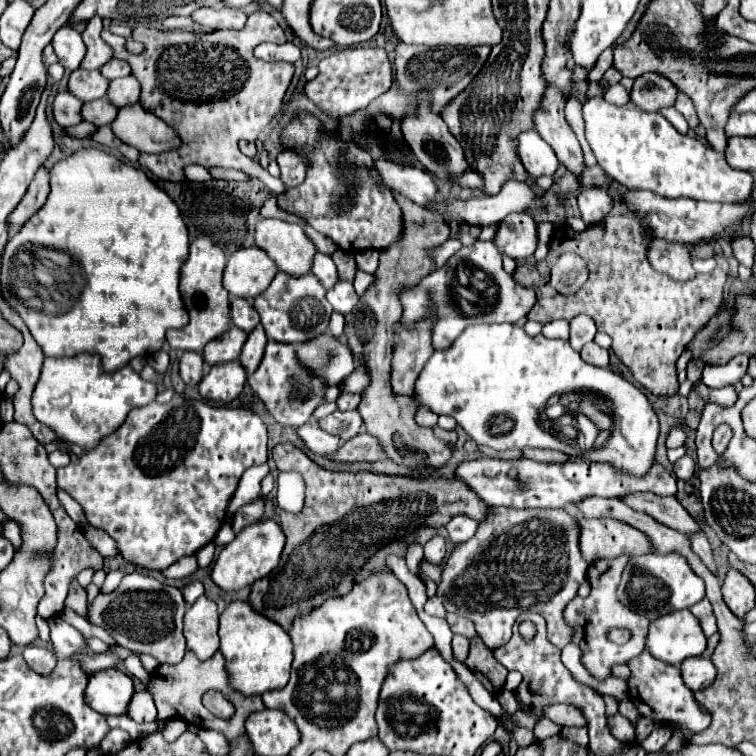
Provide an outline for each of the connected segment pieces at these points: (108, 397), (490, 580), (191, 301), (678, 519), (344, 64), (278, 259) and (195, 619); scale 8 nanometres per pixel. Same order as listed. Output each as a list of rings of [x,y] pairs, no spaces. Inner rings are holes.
[[[78,354],[72,358],[46,358],[40,380],[32,394],[32,412],[38,422],[46,424],[58,436],[78,444],[84,450],[112,434],[132,408],[146,406],[156,398],[156,384],[144,382],[126,366],[116,372],[104,372],[98,354]]]
[[[490,508],[488,520],[478,526],[476,534],[474,534],[470,540],[462,542],[462,544],[458,544],[458,546],[454,548],[452,556],[448,558],[448,562],[446,562],[446,566],[444,566],[442,582],[438,584],[436,594],[442,598],[446,612],[454,612],[454,614],[460,614],[460,616],[470,618],[470,620],[476,624],[476,632],[486,640],[484,644],[488,644],[488,648],[492,648],[492,650],[510,640],[510,636],[512,636],[512,624],[514,624],[514,620],[516,620],[524,610],[542,614],[542,616],[548,620],[548,640],[550,640],[552,644],[556,644],[558,648],[564,648],[566,644],[570,644],[572,628],[570,628],[568,622],[564,620],[562,612],[564,612],[566,604],[568,604],[572,598],[578,596],[578,588],[580,588],[580,584],[582,584],[584,578],[586,578],[586,568],[588,568],[588,564],[584,562],[584,558],[580,556],[580,550],[578,550],[578,524],[576,524],[576,520],[574,520],[572,516],[568,516],[568,512],[564,512],[564,510],[510,510],[510,508]]]
[[[196,238],[190,244],[190,256],[180,272],[180,294],[190,312],[190,322],[180,330],[168,330],[166,340],[172,350],[202,352],[204,346],[230,328],[228,290],[222,286],[222,272],[226,266],[224,252],[210,238]]]
[[[636,492],[636,494],[628,494],[622,500],[634,510],[650,514],[656,522],[668,528],[674,528],[688,536],[702,532],[698,522],[682,508],[682,504],[674,496],[656,496],[652,492]]]
[[[346,48],[324,58],[318,68],[320,74],[306,84],[306,96],[330,118],[340,118],[364,108],[392,84],[392,62],[380,48]]]
[[[262,218],[258,222],[256,246],[272,256],[282,272],[292,276],[308,274],[316,254],[316,246],[304,234],[302,226],[276,218]]]
[[[200,596],[184,616],[184,638],[188,650],[192,650],[200,660],[208,660],[218,648],[218,610],[212,600]]]

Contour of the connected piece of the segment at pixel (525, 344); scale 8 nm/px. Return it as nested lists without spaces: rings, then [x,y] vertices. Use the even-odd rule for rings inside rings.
[[[474,324],[468,326],[454,342],[452,348],[446,348],[444,352],[436,350],[432,358],[426,362],[420,378],[416,380],[416,402],[426,404],[436,414],[448,414],[452,416],[458,426],[466,430],[466,434],[480,446],[488,446],[494,450],[522,450],[526,446],[530,448],[552,448],[560,450],[568,456],[586,458],[592,462],[606,462],[616,472],[642,478],[652,464],[656,462],[656,442],[660,434],[658,416],[652,410],[652,404],[644,396],[640,388],[636,388],[632,382],[622,378],[620,374],[612,372],[610,368],[598,368],[592,364],[586,364],[580,354],[564,340],[550,340],[546,336],[528,336],[520,326],[516,324]],[[594,390],[600,396],[604,396],[614,414],[614,428],[612,436],[604,444],[602,450],[576,450],[574,446],[562,442],[556,434],[552,434],[546,426],[538,422],[540,408],[544,408],[550,400],[550,396],[566,394],[566,392],[586,392]]]

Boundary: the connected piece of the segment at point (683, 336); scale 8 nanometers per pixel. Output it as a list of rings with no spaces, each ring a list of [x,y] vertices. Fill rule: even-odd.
[[[606,216],[605,221],[603,224],[588,226],[588,230],[580,234],[572,232],[572,228],[568,226],[558,228],[552,236],[550,254],[544,262],[538,262],[538,266],[516,266],[514,280],[530,284],[538,296],[538,302],[528,312],[528,320],[546,324],[556,318],[570,320],[578,314],[588,314],[590,318],[594,318],[594,322],[596,318],[602,318],[604,322],[606,314],[608,324],[604,326],[604,332],[612,338],[614,354],[630,370],[634,380],[656,396],[676,394],[676,360],[684,352],[686,344],[694,338],[694,334],[720,310],[726,272],[716,270],[714,278],[710,274],[698,274],[694,280],[680,284],[670,276],[656,272],[648,264],[646,248],[650,238],[644,236],[644,230],[636,216]],[[562,252],[580,254],[590,268],[588,282],[572,296],[556,292],[548,282],[550,264],[554,264],[554,260]]]

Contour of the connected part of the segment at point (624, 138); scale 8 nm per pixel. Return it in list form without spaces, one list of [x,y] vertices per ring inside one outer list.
[[[598,96],[584,102],[582,114],[586,124],[586,140],[594,150],[598,164],[614,182],[622,184],[628,190],[648,190],[664,198],[694,198],[728,204],[740,204],[748,200],[752,192],[752,176],[748,172],[730,168],[722,152],[708,148],[698,138],[676,132],[676,128],[658,112],[644,112],[634,106],[614,106]]]

